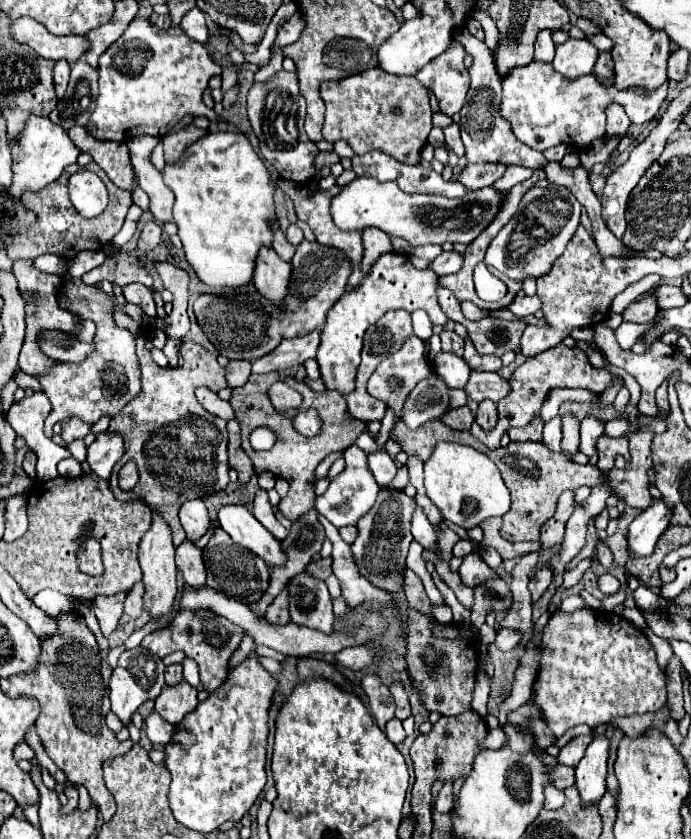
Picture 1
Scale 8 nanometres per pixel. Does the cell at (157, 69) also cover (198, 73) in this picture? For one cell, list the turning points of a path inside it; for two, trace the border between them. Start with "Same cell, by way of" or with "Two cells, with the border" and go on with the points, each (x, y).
Same cell, by way of (182, 70)

